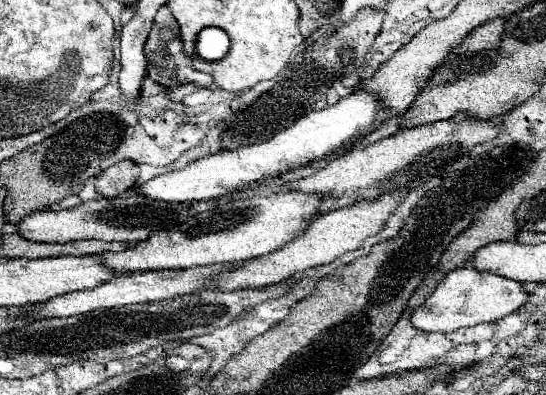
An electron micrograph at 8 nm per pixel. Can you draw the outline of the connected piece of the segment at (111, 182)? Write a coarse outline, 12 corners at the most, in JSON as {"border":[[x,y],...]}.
{"border":[[122,160],[96,178],[96,190],[114,198],[138,180],[138,166]]}

